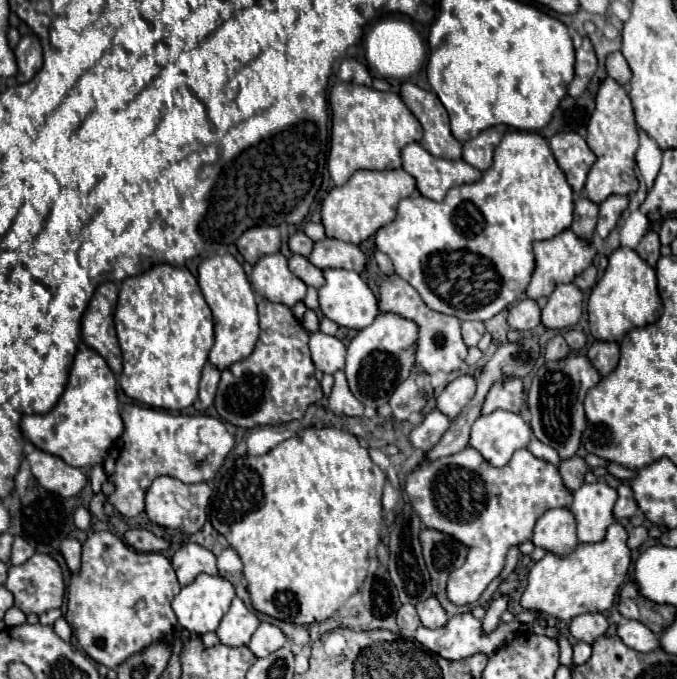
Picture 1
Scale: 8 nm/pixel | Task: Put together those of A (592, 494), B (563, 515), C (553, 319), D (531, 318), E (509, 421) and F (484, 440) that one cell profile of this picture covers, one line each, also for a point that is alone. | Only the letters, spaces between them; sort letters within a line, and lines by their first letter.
A
B
C
D
E F

